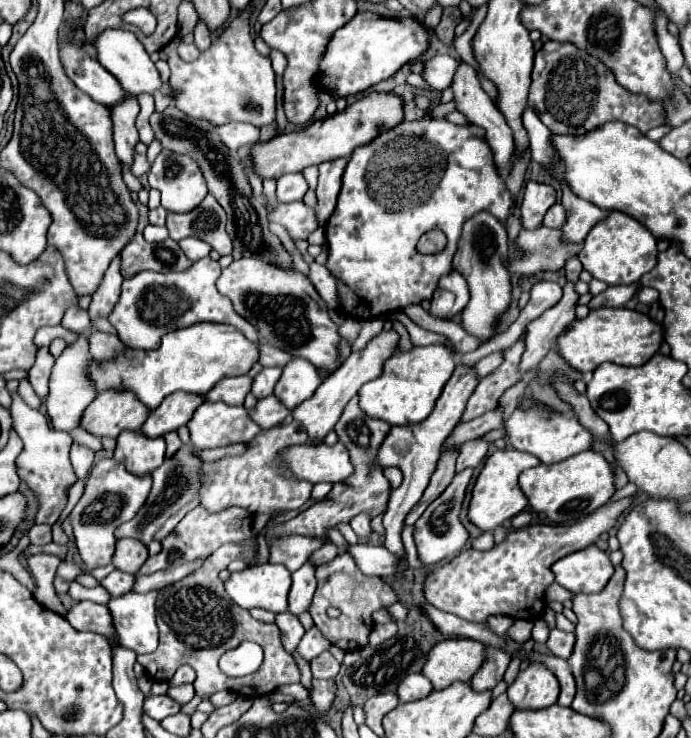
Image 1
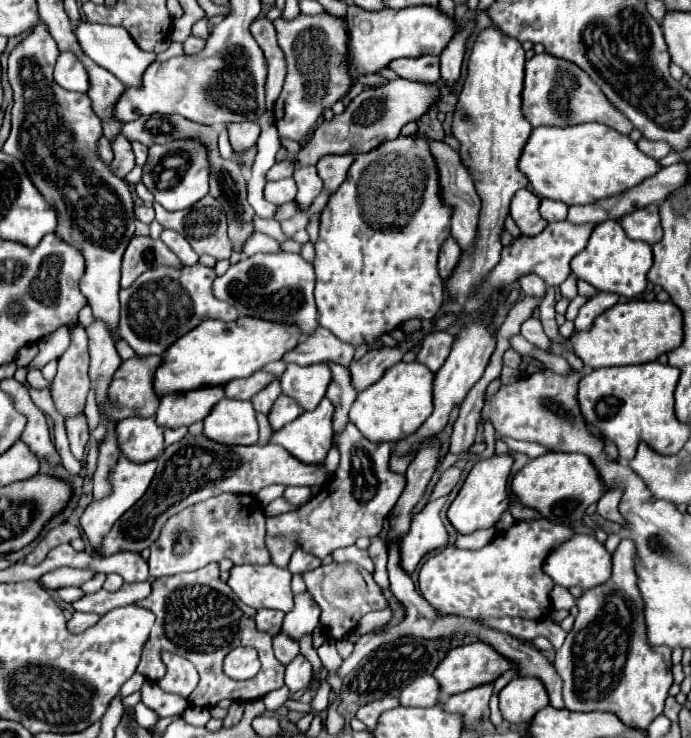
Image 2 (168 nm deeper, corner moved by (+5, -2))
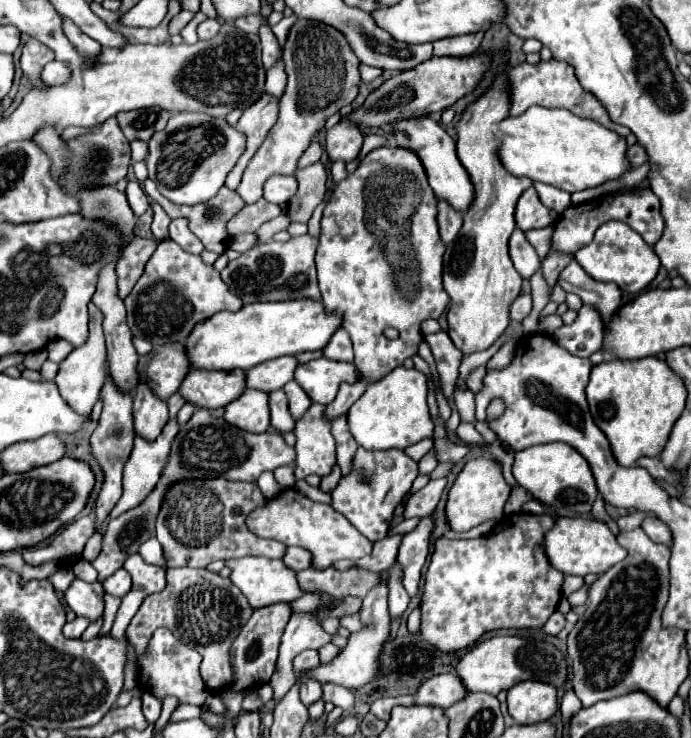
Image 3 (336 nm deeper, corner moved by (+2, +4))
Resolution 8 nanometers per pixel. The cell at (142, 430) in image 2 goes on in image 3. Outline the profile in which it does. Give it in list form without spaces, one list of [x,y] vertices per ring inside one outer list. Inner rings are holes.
[[[146,385],[136,387],[132,413],[134,413],[134,431],[138,437],[146,441],[156,439],[162,433],[164,425],[168,423],[166,401],[156,399]]]

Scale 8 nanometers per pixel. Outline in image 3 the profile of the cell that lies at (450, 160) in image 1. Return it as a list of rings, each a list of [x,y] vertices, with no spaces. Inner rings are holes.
[[[378,147],[362,157],[358,169],[336,185],[324,207],[316,253],[322,305],[326,313],[342,317],[342,327],[354,345],[356,369],[368,375],[370,381],[382,379],[384,373],[412,357],[422,341],[420,323],[424,319],[438,319],[450,301],[442,287],[442,255],[446,247],[438,235],[436,215],[438,201],[428,185],[426,169],[414,151],[404,147]],[[388,327],[400,331],[398,339],[384,335]]]

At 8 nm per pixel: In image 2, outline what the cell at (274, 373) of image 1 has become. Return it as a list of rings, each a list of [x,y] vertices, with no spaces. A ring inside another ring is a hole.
[[[273,381],[271,385],[267,385],[263,391],[259,391],[259,393],[251,399],[255,411],[267,415],[269,409],[273,407],[273,401],[275,401],[279,395],[281,395],[281,385],[279,385],[279,381]]]

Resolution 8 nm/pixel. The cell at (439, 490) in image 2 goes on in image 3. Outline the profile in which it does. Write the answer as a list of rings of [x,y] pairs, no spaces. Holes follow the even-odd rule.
[[[442,477],[442,479],[434,479],[430,481],[426,487],[422,487],[420,491],[416,491],[408,503],[406,503],[406,509],[404,509],[404,517],[410,519],[410,517],[424,517],[424,515],[430,515],[438,501],[440,501],[440,495],[446,487],[448,479]]]

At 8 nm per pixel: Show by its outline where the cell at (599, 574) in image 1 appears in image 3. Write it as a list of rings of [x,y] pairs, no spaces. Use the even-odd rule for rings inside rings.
[[[558,517],[556,525],[544,537],[544,547],[552,567],[562,571],[564,575],[580,577],[584,577],[586,573],[602,575],[626,557],[626,551],[618,545],[616,535],[608,529],[608,525],[586,517]]]

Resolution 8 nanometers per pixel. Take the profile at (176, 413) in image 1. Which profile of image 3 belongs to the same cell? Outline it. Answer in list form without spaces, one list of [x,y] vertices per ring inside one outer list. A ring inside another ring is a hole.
[[[190,371],[178,395],[196,409],[218,409],[234,401],[244,389],[244,371]]]

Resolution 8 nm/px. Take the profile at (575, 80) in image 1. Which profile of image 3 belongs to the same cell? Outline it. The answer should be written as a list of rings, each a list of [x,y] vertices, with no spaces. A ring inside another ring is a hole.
[[[550,59],[550,61],[540,61],[540,63],[536,63],[536,65],[520,63],[520,65],[516,65],[516,67],[510,69],[508,79],[510,79],[510,115],[512,115],[512,117],[522,115],[522,113],[524,113],[528,107],[532,107],[532,105],[540,105],[540,107],[560,107],[560,109],[572,111],[574,115],[596,119],[598,123],[602,123],[604,127],[616,131],[616,133],[622,135],[622,137],[628,137],[628,135],[630,135],[628,127],[616,125],[616,123],[610,119],[606,107],[604,107],[594,95],[590,95],[588,91],[582,89],[582,85],[578,83],[578,79],[576,79],[576,75],[574,75],[574,67],[568,65],[566,61]]]

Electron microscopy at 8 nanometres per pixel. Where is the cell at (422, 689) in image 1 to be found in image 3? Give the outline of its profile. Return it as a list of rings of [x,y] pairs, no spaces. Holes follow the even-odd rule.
[[[442,673],[426,679],[418,687],[414,699],[418,705],[438,705],[446,709],[452,703],[456,703],[456,699],[462,699],[464,695],[466,695],[466,689],[460,683],[460,677],[454,673]]]

